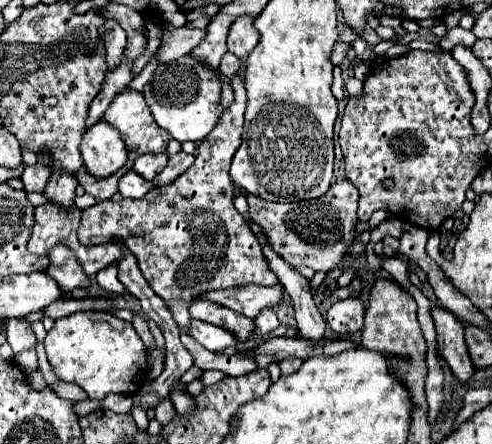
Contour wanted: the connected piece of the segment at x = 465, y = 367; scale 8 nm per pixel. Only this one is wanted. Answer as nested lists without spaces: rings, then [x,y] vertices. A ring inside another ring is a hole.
[[[435,307],[431,315],[437,329],[437,347],[439,347],[441,357],[451,367],[457,381],[467,383],[469,377],[475,373],[475,369],[471,365],[467,345],[463,339],[463,325],[447,309]]]

